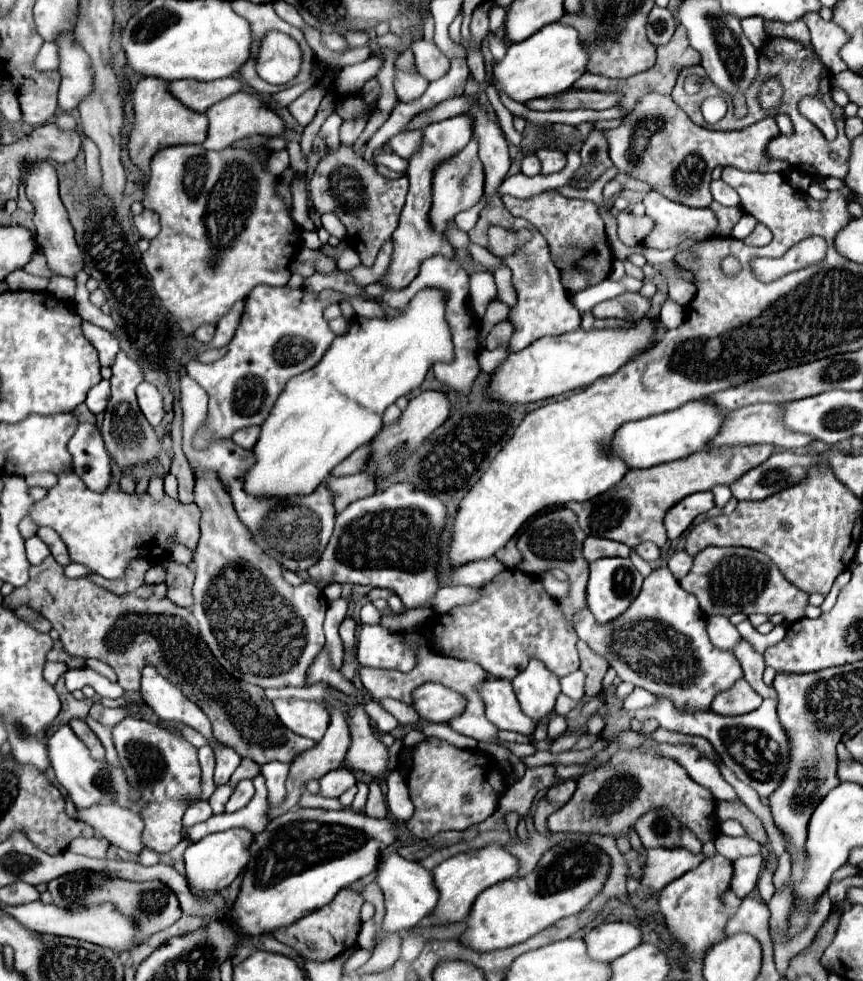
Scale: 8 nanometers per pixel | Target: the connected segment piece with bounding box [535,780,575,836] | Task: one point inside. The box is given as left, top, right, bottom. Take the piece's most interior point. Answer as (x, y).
(557, 796)

